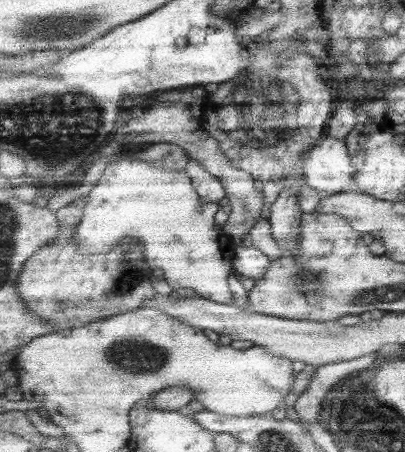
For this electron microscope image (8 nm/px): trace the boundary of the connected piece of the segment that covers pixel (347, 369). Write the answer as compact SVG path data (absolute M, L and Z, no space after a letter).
M377 352L369 354L369 356L363 356L359 360L337 362L337 364L327 364L327 366L317 368L317 374L311 378L307 390L297 398L297 402L291 410L291 416L295 416L303 426L309 426L311 422L317 422L325 396L333 388L337 390L339 380L347 380L351 374L375 368L375 360L377 360Z

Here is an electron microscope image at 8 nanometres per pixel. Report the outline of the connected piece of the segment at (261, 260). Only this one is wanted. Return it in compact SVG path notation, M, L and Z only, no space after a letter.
M251 244L237 248L235 268L233 268L237 274L251 278L253 282L259 282L259 280L263 280L263 276L269 272L271 266L273 266L273 260L259 248L255 248Z

